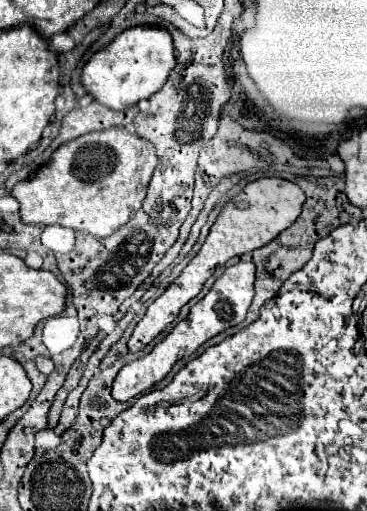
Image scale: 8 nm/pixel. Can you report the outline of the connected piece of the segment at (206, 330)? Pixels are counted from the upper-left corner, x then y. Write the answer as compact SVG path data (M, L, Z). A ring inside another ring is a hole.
M240 261L240 263L228 267L222 273L222 277L218 277L214 281L210 293L192 307L190 315L184 321L180 321L168 333L168 337L164 337L160 343L156 343L148 355L124 365L118 371L114 385L112 385L112 397L116 401L128 401L128 399L138 397L140 393L150 391L154 387L154 383L162 381L170 373L170 369L174 367L174 363L178 359L192 355L200 345L204 345L214 335L226 331L228 327L242 323L246 319L248 307L250 307L252 297L254 297L254 271L256 271L256 267L252 263L246 263L246 261Z

